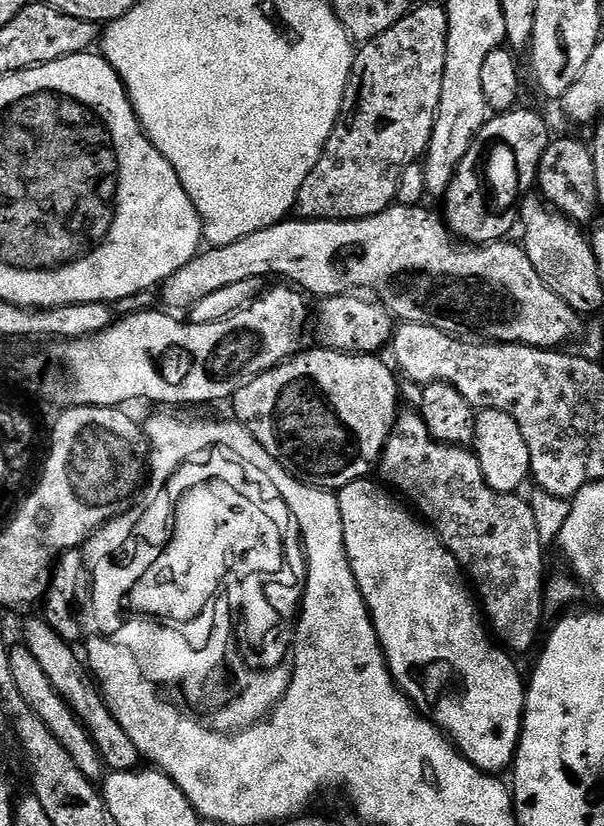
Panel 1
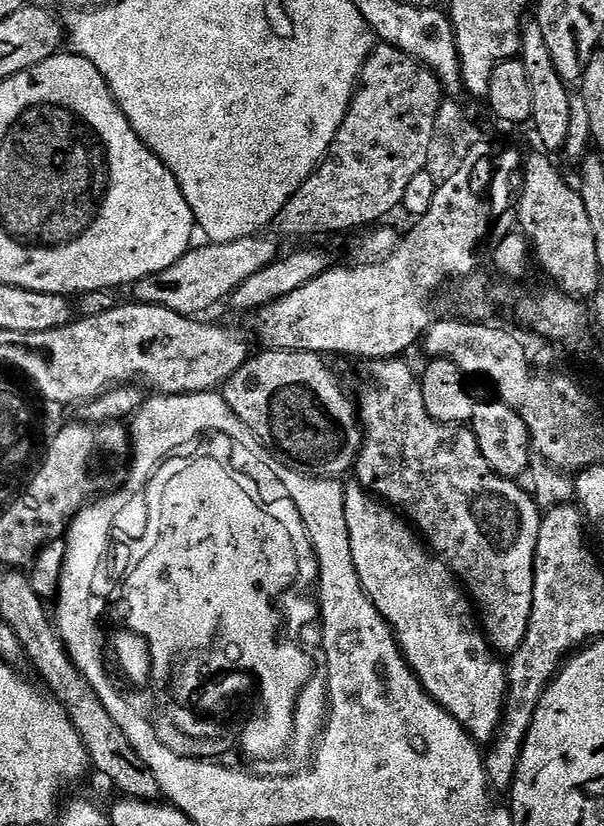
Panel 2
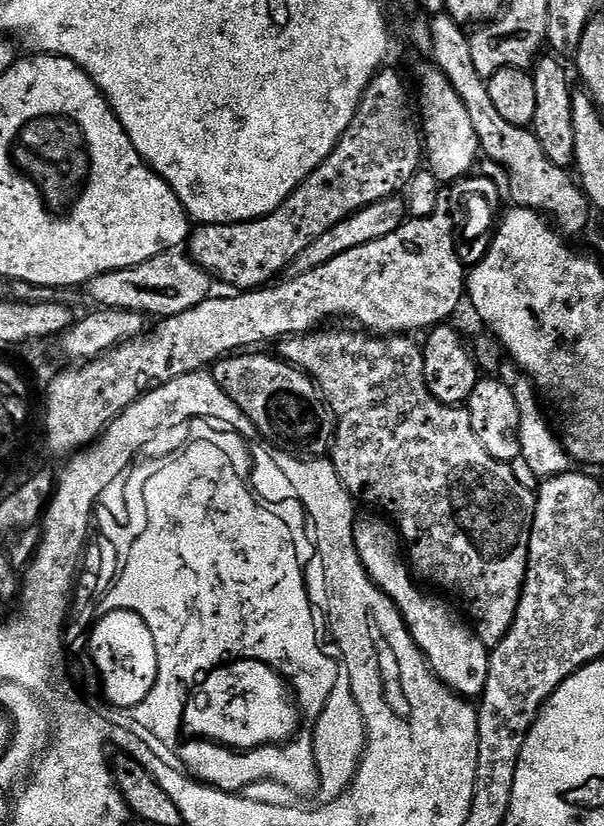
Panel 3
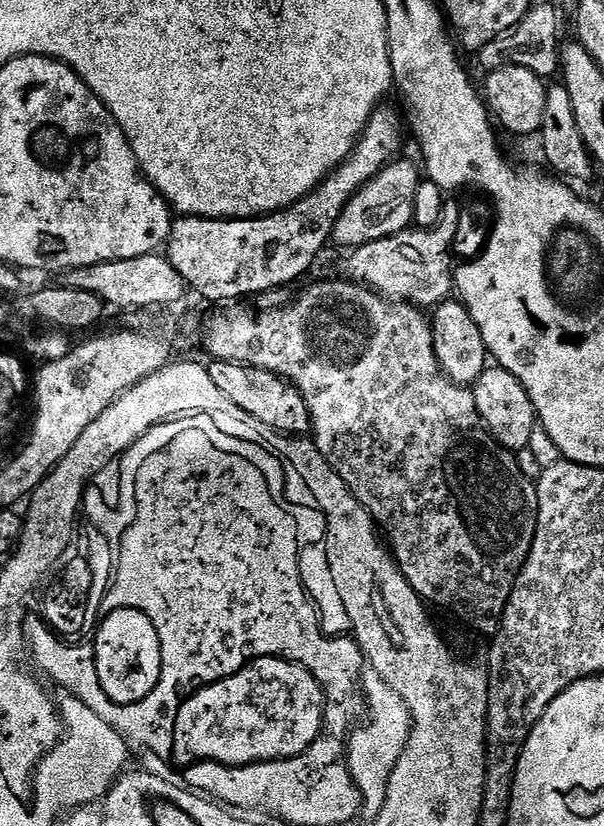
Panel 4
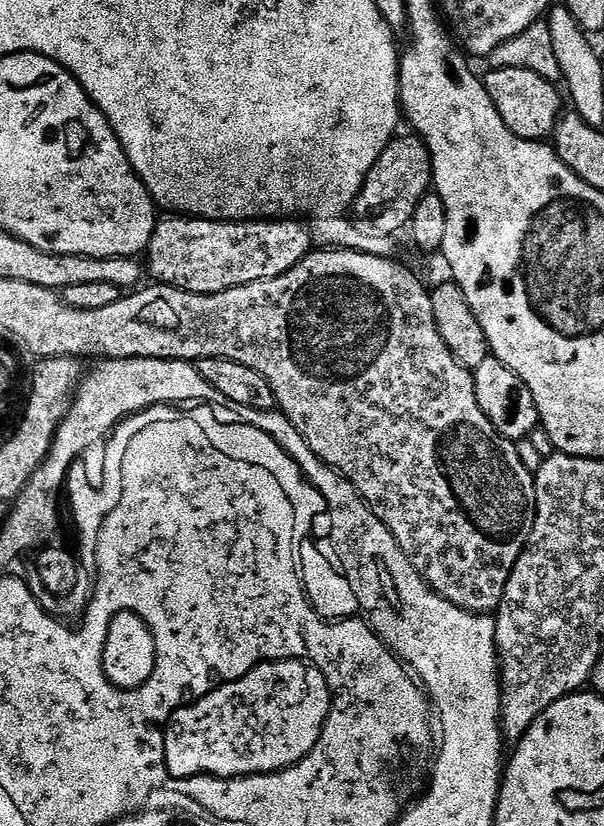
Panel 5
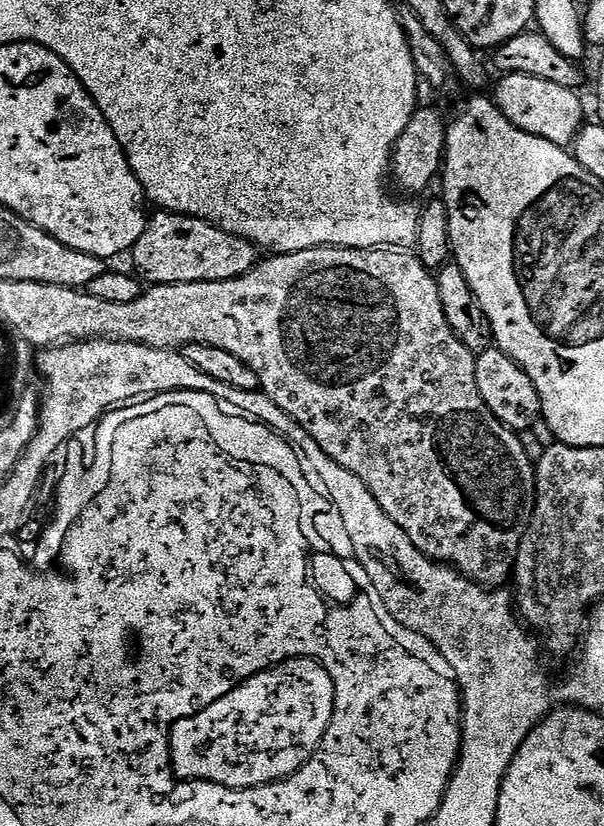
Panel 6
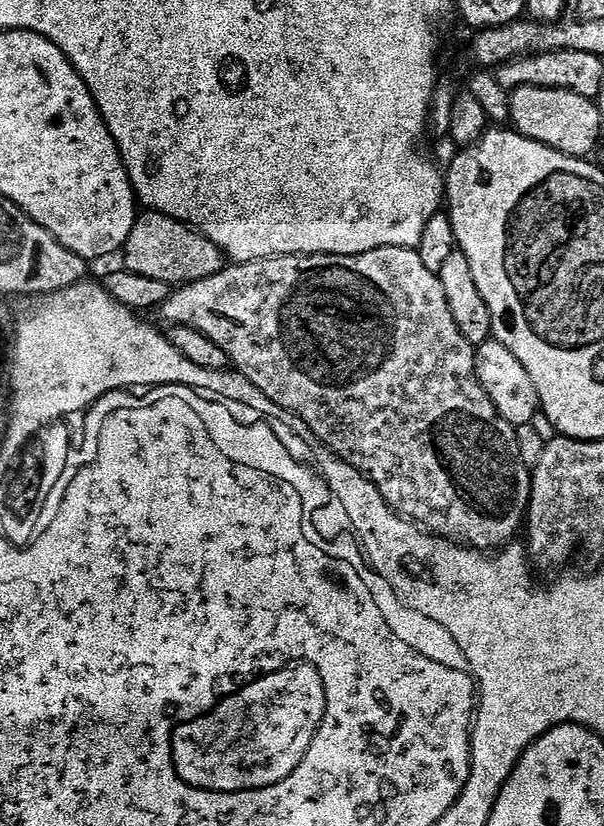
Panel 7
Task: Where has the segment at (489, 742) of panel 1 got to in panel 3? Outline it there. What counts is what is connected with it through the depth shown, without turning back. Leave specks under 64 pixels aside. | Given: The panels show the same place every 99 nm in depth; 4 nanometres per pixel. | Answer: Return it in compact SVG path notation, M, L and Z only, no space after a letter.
M368 515L372 516L365 520L364 517L357 519L354 526L354 544L368 576L392 599L394 606L402 614L414 642L420 647L420 653L428 659L432 673L459 696L483 696L488 681L490 650L472 631L471 623L459 611L452 612L447 599L439 595L431 596L419 588L421 585L406 559L406 549L395 527L379 515Z

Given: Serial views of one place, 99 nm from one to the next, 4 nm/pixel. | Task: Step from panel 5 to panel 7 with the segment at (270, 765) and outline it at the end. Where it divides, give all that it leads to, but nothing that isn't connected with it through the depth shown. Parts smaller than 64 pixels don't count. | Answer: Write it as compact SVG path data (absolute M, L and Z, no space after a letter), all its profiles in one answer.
M298 662L294 665L289 665L286 668L281 668L276 672L271 672L270 675L257 677L246 687L242 687L235 692L224 693L224 696L217 697L216 701L206 709L201 709L197 713L197 717L188 717L179 727L178 732L178 762L176 764L176 772L193 788L204 788L207 792L245 792L250 789L265 788L266 786L276 785L283 778L289 777L290 774L298 768L302 758L306 756L308 749L315 745L314 740L319 728L321 731L324 724L326 706L325 684L318 670L312 664Z

